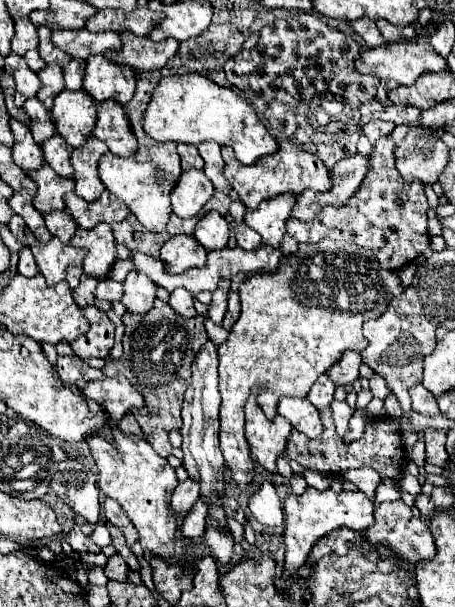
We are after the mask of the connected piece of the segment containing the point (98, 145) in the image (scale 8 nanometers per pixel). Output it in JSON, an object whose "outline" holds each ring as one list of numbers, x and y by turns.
{"outline":[[90,136,86,146,82,150,74,150,70,156,70,162,74,166,76,194,86,202,98,200,104,192,104,184,98,178,98,160,102,154,106,154,106,150,108,146,104,142]]}

